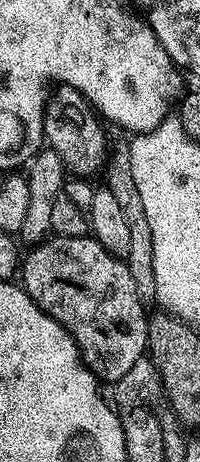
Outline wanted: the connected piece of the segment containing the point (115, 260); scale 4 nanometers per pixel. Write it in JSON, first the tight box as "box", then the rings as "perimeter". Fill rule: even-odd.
{"box":[20,235,149,382],"perimeter":[[[93,235],[85,236],[55,236],[35,243],[30,253],[25,253],[20,264],[20,283],[40,306],[60,326],[64,326],[72,334],[82,360],[90,367],[90,371],[102,382],[113,382],[124,378],[138,360],[143,359],[147,351],[149,326],[148,312],[145,312],[144,301],[138,295],[136,282],[132,278],[130,268],[125,259],[108,254],[104,246],[95,240]]]}

